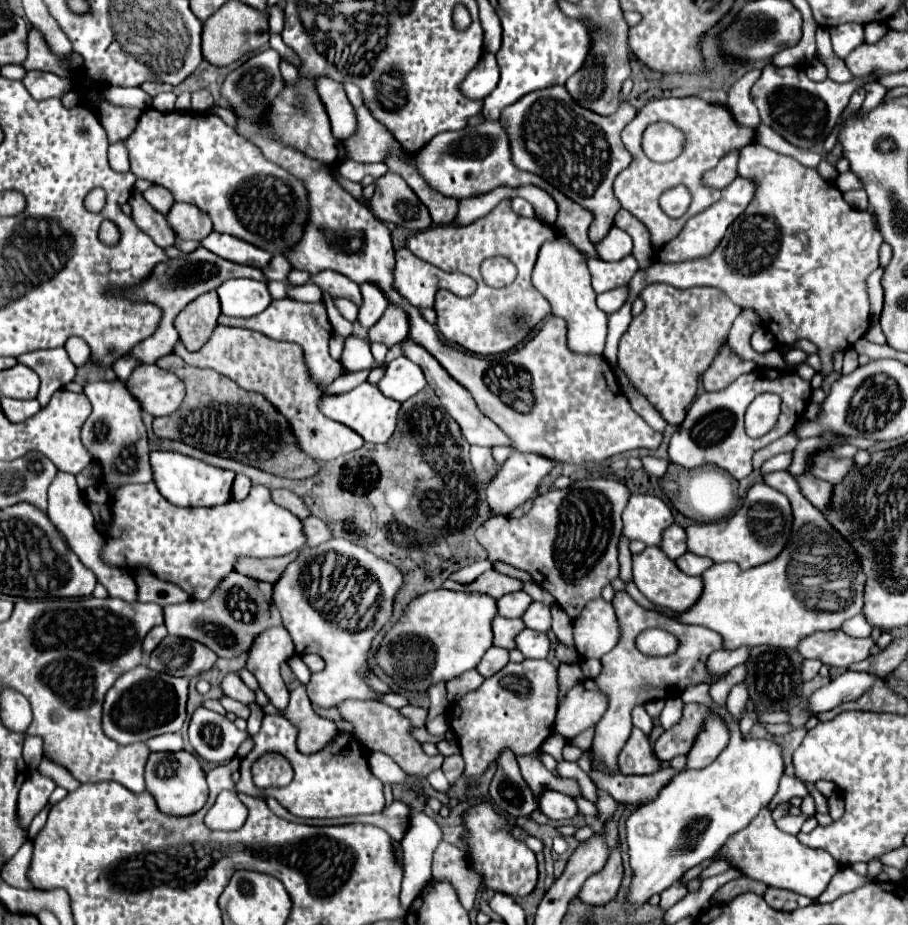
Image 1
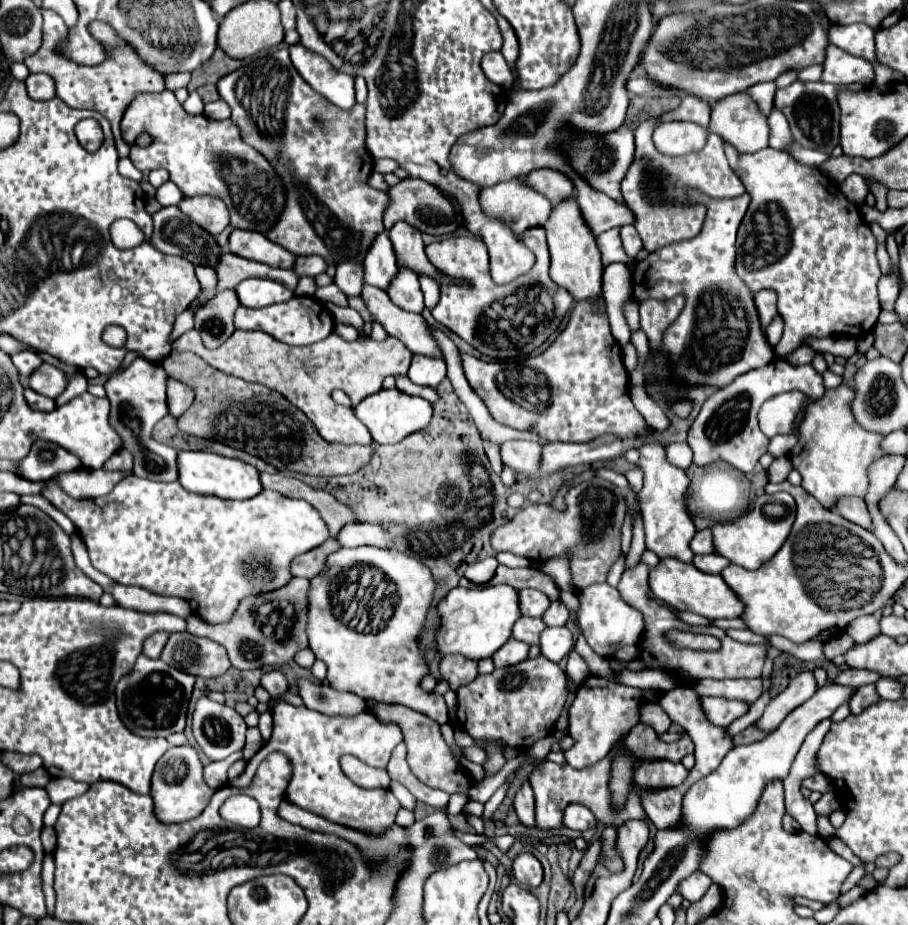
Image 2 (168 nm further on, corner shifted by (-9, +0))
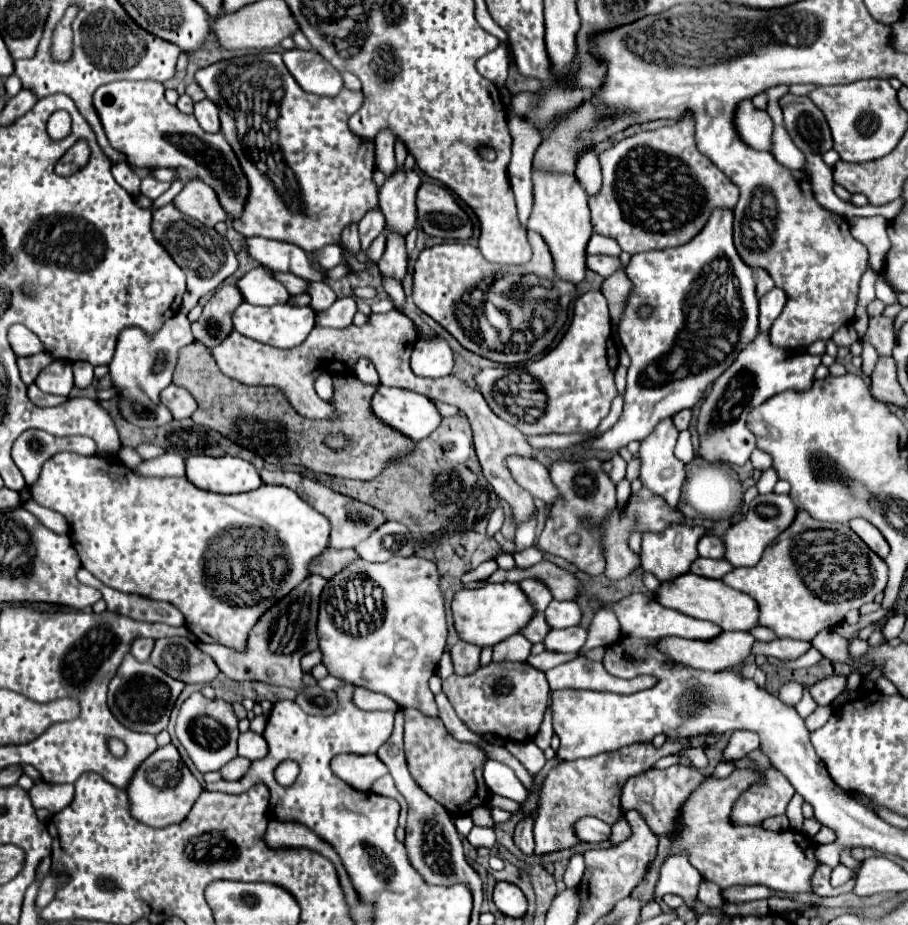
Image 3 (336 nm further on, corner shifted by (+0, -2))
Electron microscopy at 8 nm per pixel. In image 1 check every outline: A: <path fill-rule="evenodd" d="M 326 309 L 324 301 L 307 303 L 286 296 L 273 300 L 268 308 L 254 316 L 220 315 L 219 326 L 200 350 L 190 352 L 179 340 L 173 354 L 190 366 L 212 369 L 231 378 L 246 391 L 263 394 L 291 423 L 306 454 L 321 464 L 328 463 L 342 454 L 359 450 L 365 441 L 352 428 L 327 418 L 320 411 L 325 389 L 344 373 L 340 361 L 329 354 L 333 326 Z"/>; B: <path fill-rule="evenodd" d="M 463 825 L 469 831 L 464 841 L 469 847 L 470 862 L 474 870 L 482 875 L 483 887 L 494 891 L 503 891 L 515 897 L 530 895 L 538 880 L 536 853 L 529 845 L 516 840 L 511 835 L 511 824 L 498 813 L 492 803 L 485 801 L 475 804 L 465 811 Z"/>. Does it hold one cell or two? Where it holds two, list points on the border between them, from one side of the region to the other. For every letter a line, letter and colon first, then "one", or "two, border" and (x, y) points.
A: two, border (219, 325), (249, 328), (274, 339), (297, 343), (304, 353), (309, 374), (324, 389)
B: one

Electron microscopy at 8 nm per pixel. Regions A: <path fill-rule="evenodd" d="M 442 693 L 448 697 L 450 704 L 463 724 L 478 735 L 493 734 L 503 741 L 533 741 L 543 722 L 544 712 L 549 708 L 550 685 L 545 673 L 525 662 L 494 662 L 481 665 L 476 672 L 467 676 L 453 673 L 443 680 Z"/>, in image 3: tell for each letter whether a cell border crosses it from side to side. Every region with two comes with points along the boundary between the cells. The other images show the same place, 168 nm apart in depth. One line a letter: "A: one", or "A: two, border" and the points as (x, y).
A: one

